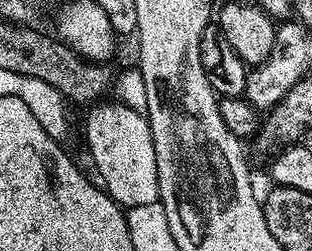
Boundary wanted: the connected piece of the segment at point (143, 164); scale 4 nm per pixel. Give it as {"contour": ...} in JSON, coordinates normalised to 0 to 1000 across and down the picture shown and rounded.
{"contour":[[[381,410],[333,414],[311,414],[282,466],[282,586],[333,717],[330,749],[401,837],[510,801],[506,649],[494,633],[494,554],[471,462],[446,434]]]}

